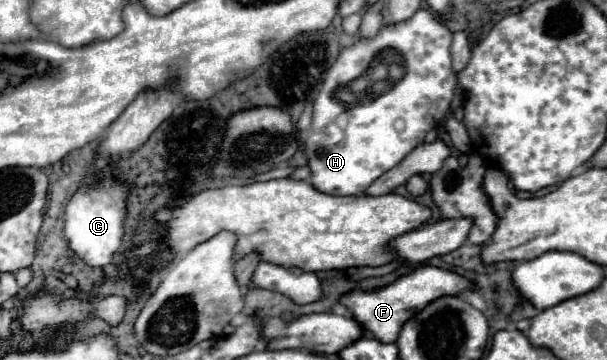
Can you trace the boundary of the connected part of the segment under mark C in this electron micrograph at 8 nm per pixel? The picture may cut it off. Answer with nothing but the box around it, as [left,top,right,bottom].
[64,179,126,267]

